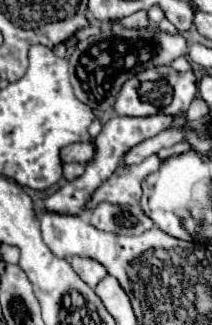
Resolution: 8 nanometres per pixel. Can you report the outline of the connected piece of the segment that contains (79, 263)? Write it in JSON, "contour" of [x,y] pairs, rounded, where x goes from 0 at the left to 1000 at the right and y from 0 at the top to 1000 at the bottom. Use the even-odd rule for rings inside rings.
{"contour":[[[344,788],[344,794],[335,794],[335,818],[344,818],[344,831],[354,831],[420,880],[458,880],[458,874],[505,849],[495,818],[467,812],[458,800],[439,800],[439,794]]]}

